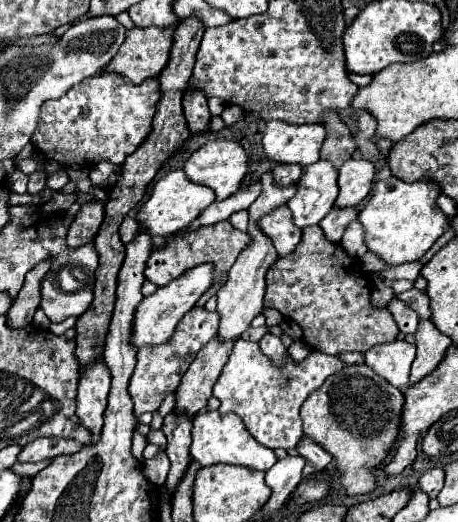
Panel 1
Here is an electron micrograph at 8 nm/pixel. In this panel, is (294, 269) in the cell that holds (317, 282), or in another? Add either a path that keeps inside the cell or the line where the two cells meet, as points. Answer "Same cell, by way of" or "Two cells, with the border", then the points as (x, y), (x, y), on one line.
Same cell, by way of (308, 268)

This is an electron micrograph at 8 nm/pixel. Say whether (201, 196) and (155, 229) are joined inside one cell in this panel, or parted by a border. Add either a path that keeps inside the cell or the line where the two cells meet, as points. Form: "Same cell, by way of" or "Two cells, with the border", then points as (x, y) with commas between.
Same cell, by way of (156, 225)

